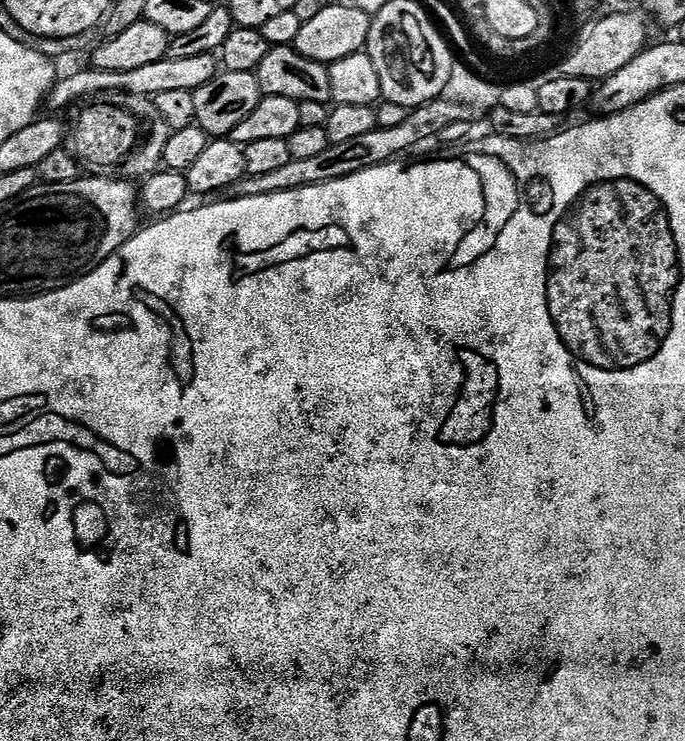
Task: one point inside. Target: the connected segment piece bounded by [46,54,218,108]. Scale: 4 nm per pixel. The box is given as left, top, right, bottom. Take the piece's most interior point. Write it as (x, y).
(167, 74)

